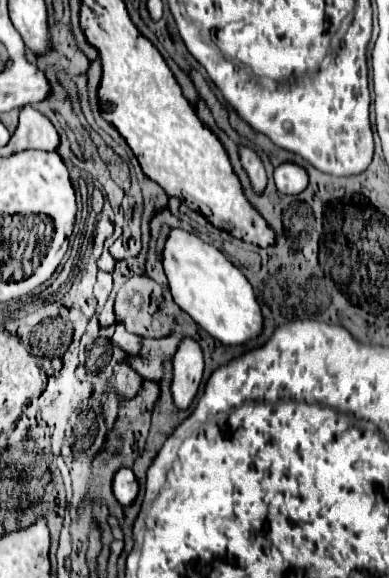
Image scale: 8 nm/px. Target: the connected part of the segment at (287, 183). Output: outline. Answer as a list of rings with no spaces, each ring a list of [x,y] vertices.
[[[282,162],[274,170],[274,180],[276,180],[276,188],[282,194],[300,194],[302,190],[306,190],[308,172],[294,162]]]

